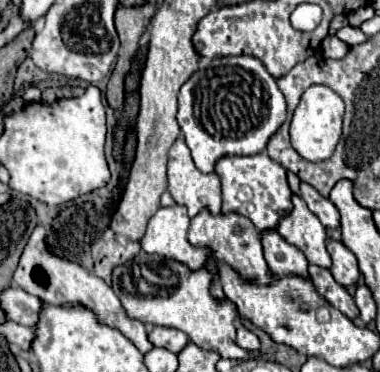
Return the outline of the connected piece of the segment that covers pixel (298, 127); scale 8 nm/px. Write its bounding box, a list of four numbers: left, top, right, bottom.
[291,85,345,161]

